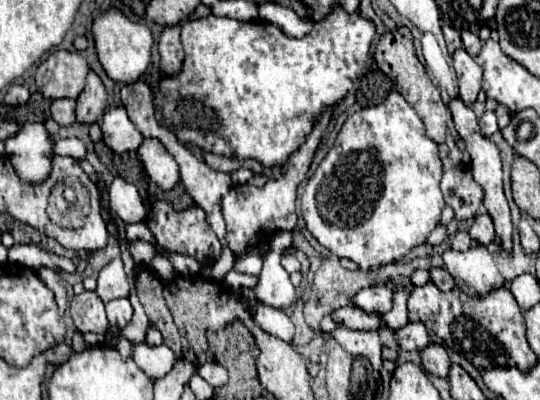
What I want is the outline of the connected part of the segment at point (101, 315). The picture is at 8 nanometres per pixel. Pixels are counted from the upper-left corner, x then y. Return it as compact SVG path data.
M83 291L81 295L75 295L71 301L71 317L75 327L81 333L105 333L109 327L105 317L105 305L93 291Z

